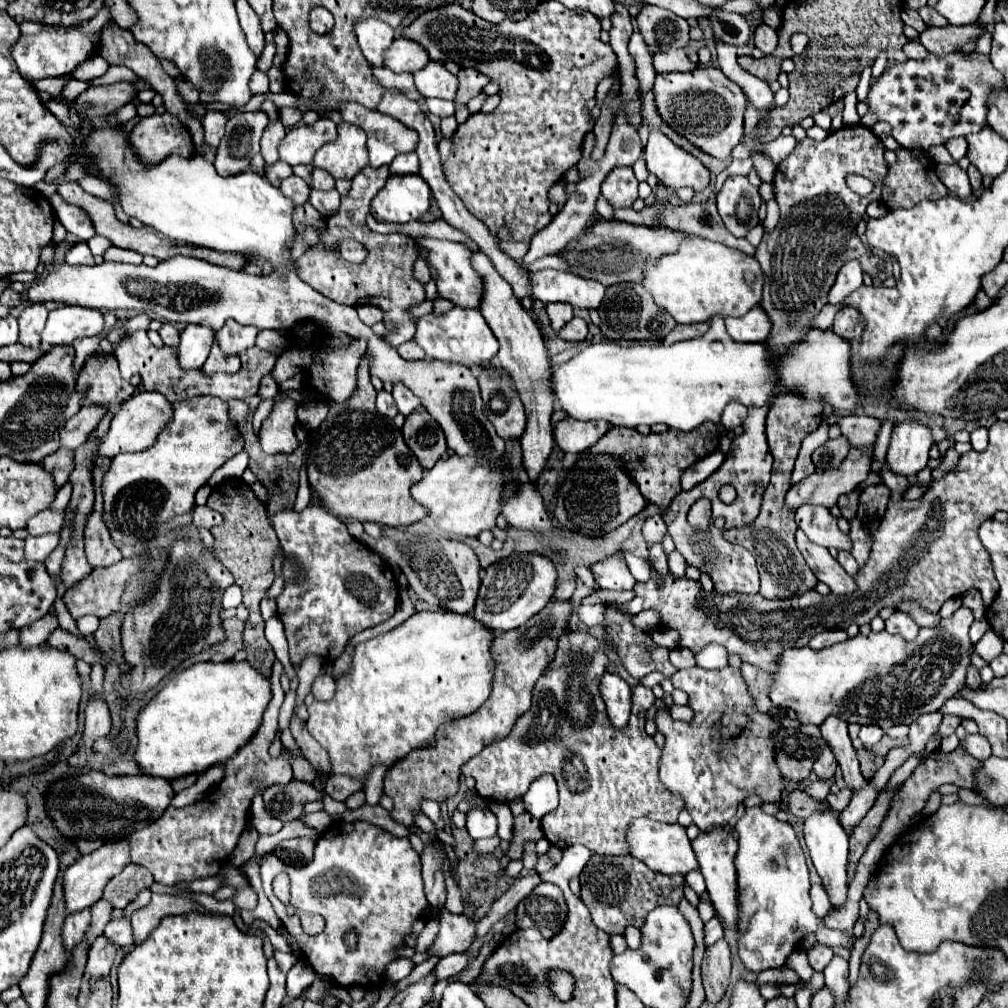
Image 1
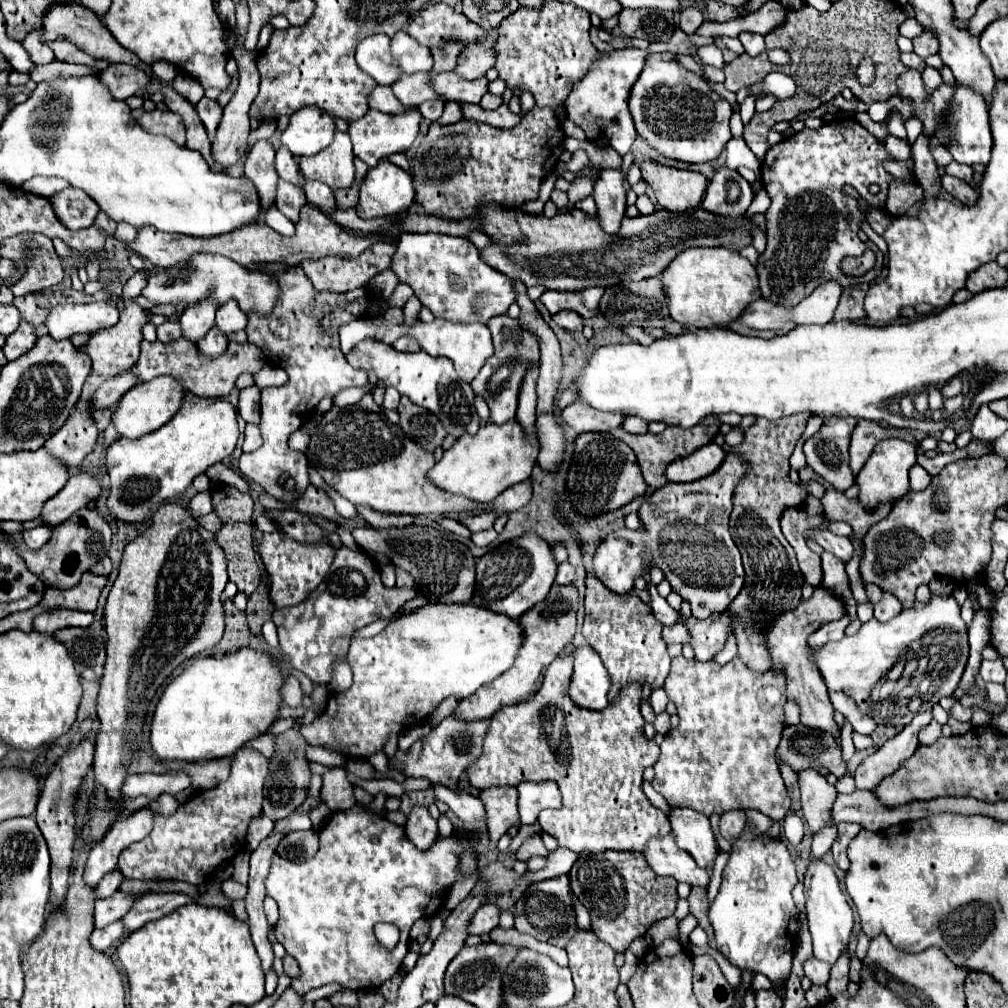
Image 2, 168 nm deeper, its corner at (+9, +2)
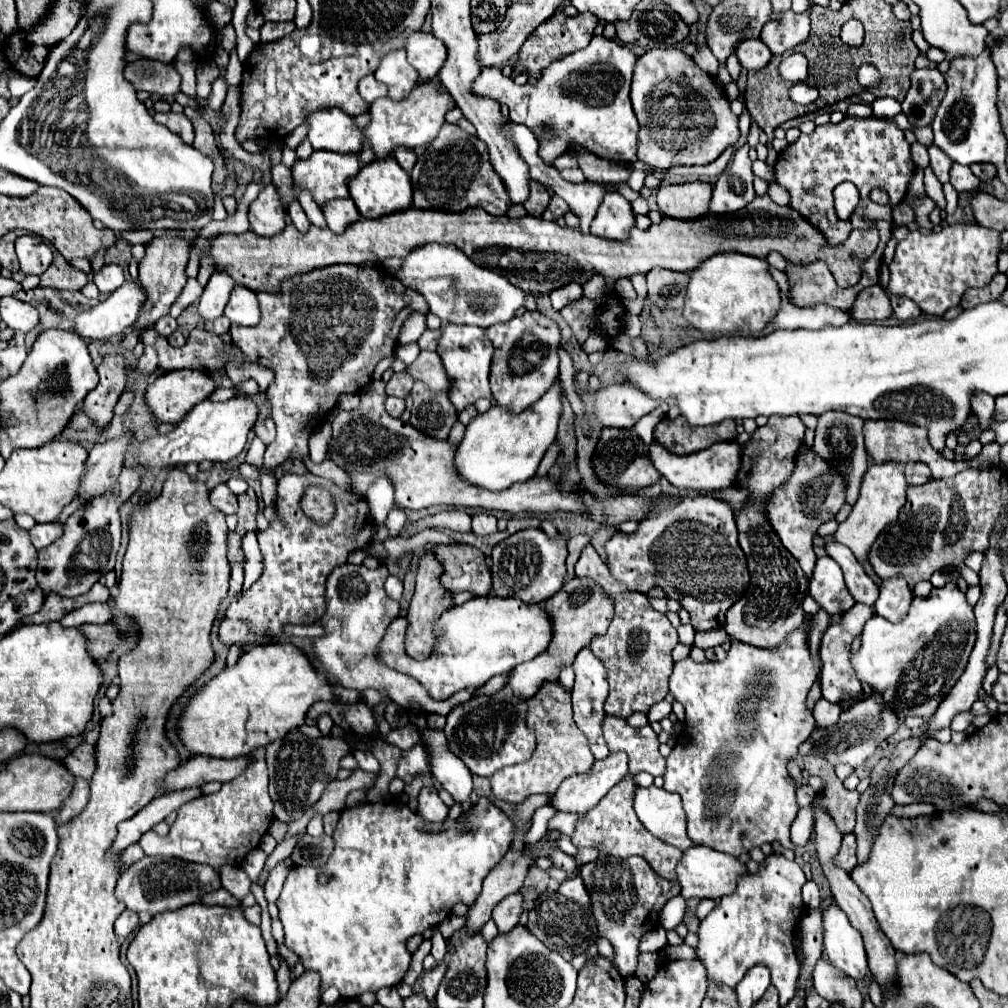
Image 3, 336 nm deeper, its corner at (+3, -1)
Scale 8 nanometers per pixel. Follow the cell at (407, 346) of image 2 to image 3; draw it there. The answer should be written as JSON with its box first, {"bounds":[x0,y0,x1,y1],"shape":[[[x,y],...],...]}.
{"bounds":[418,330,440,350],"shape":[[[426,330],[426,332],[420,336],[420,340],[418,340],[420,350],[436,350],[438,334],[440,334],[440,330]]]}

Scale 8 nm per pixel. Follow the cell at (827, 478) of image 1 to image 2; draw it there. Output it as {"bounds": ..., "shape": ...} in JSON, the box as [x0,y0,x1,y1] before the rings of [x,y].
{"bounds":[850,421,920,475],"shape":[[[858,421],[854,433],[852,433],[852,443],[850,443],[850,467],[854,471],[854,475],[858,475],[858,471],[864,467],[864,463],[868,461],[872,449],[876,447],[878,441],[888,439],[888,437],[900,437],[904,441],[912,441],[914,445],[918,445],[920,441],[912,435],[912,431],[906,429],[894,429],[894,427],[884,427],[876,421]]]}

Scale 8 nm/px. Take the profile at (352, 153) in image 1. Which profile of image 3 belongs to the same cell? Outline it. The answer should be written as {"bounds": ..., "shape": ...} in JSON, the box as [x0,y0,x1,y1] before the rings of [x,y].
{"bounds":[292,150,360,206],"shape":[[[318,150],[306,160],[296,160],[292,178],[298,186],[312,192],[318,206],[334,198],[350,198],[348,180],[360,172],[358,154],[338,154]]]}

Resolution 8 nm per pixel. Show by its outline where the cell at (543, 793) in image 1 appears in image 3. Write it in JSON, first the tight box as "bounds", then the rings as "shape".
{"bounds":[548,754,626,814],"shape":[[[610,754],[604,760],[596,760],[586,774],[566,778],[550,796],[548,804],[558,812],[586,814],[626,772],[626,754]]]}

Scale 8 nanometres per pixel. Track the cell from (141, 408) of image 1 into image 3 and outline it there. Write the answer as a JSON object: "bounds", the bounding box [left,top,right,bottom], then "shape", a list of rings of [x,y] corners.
{"bounds":[144,370,214,424],"shape":[[[172,370],[170,374],[162,374],[148,386],[144,404],[156,424],[174,424],[178,422],[178,418],[182,418],[182,414],[186,414],[186,410],[206,400],[214,392],[214,388],[214,378],[210,378],[210,374],[202,374],[200,370]]]}

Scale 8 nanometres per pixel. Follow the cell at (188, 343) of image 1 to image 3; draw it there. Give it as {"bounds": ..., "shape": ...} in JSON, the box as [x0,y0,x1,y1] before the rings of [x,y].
{"bounds":[198,274,234,322],"shape":[[[212,274],[212,278],[206,284],[204,294],[198,302],[198,314],[204,322],[216,320],[222,316],[232,288],[234,288],[234,284],[230,282],[230,278],[226,278],[226,274]]]}

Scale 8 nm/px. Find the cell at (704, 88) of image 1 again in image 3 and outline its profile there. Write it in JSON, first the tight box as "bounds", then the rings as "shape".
{"bounds":[632,48,740,168],"shape":[[[658,48],[650,50],[638,58],[638,66],[634,68],[632,78],[632,106],[636,118],[640,122],[638,134],[638,158],[650,168],[672,168],[678,164],[694,166],[694,164],[710,164],[714,162],[730,144],[736,144],[740,138],[738,116],[730,110],[730,100],[724,90],[716,84],[716,78],[702,72],[694,60],[682,54],[678,48]]]}

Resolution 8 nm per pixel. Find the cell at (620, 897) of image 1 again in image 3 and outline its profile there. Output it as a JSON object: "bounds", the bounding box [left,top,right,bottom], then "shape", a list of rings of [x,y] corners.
{"bounds":[580,854,680,976],"shape":[[[600,854],[594,862],[588,862],[580,868],[580,878],[584,880],[592,902],[598,934],[608,938],[614,946],[614,964],[622,976],[634,974],[642,936],[660,926],[660,910],[670,898],[680,894],[680,884],[656,874],[642,856],[614,858]]]}

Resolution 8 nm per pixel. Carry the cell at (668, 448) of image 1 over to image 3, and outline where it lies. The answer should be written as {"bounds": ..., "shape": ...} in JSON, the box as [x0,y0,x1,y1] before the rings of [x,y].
{"bounds":[654,416,736,454],"shape":[[[678,416],[676,420],[662,420],[654,430],[654,442],[662,444],[672,454],[692,454],[706,450],[716,442],[728,442],[736,438],[734,420],[724,420],[714,426],[686,426],[686,420]]]}

